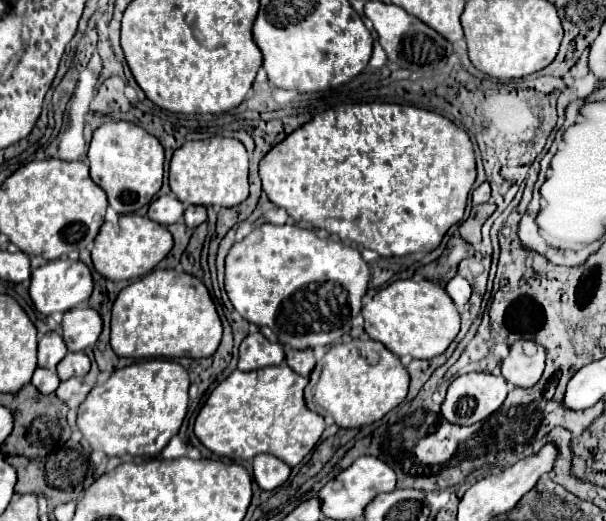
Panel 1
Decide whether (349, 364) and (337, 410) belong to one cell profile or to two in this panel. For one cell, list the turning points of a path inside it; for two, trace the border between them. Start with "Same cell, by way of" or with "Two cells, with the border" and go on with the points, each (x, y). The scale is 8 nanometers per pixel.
Same cell, by way of (343, 389), (340, 401)

